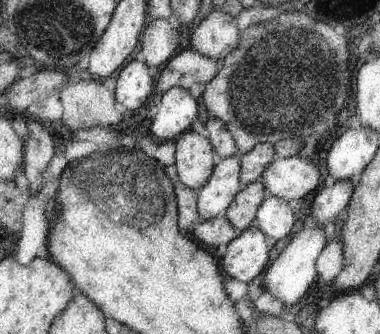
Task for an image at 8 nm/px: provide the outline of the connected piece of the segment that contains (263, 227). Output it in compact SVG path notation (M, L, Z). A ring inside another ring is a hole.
M268 194L254 220L254 224L274 242L288 236L290 230L294 228L294 222L296 222L296 216L288 206L288 202Z

